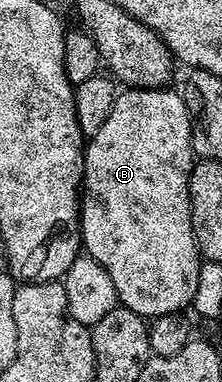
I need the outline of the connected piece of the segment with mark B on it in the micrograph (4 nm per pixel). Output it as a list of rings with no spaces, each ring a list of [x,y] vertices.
[[[140,87],[126,89],[115,98],[112,105],[112,113],[108,113],[108,121],[100,125],[95,135],[89,136],[84,147],[84,162],[82,165],[82,190],[80,192],[80,230],[82,232],[82,247],[85,254],[95,259],[112,277],[112,285],[116,285],[118,302],[123,307],[132,309],[143,317],[155,317],[160,315],[172,315],[181,312],[181,307],[189,308],[194,301],[196,293],[196,281],[198,280],[198,268],[200,256],[198,246],[194,240],[192,229],[192,213],[190,212],[190,174],[196,162],[194,146],[190,140],[190,110],[186,108],[186,100],[171,89],[161,87]]]

